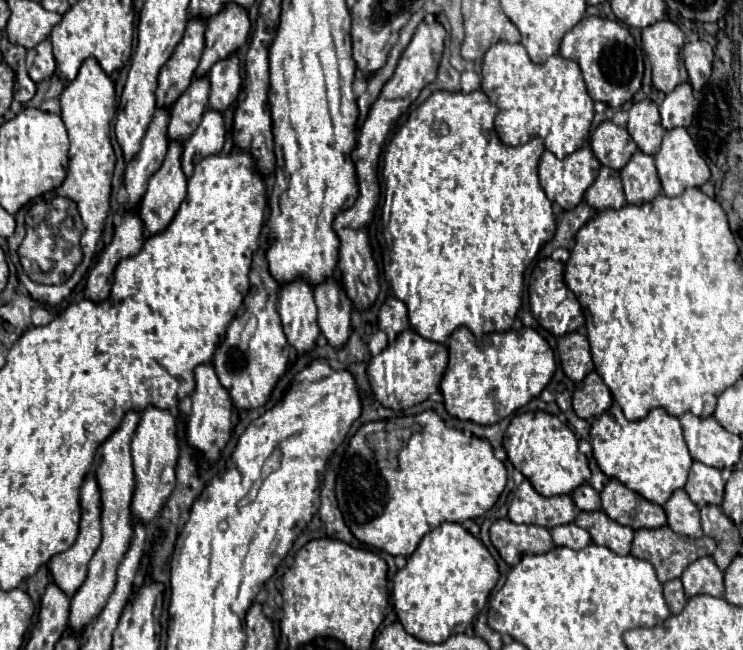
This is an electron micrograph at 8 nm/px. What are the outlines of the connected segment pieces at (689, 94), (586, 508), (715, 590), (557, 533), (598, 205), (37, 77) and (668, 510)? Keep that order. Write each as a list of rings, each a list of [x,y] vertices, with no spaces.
[[[679,84],[673,92],[669,92],[659,106],[661,114],[661,124],[665,130],[683,126],[687,128],[693,122],[695,116],[695,98],[693,98],[693,88],[691,84]]]
[[[583,484],[579,486],[573,494],[571,494],[575,506],[583,512],[595,512],[595,510],[601,510],[601,500],[599,500],[599,494],[589,486],[589,484]]]
[[[711,556],[699,558],[693,564],[687,566],[687,570],[681,576],[685,596],[697,596],[697,594],[709,594],[709,596],[723,596],[723,572],[717,568],[715,560]]]
[[[575,522],[551,528],[551,536],[553,536],[555,546],[567,546],[571,550],[581,550],[587,544],[591,544],[589,532],[583,530],[583,528],[579,528]]]
[[[601,168],[595,184],[585,192],[585,202],[595,210],[607,210],[607,208],[623,208],[625,206],[625,194],[621,186],[621,178],[617,170]]]
[[[43,40],[35,48],[27,50],[27,72],[35,82],[41,82],[55,74],[55,58],[49,40]]]
[[[685,490],[673,492],[673,496],[665,502],[665,514],[667,514],[667,526],[681,536],[689,538],[701,538],[701,522],[699,522],[699,508],[689,500]]]

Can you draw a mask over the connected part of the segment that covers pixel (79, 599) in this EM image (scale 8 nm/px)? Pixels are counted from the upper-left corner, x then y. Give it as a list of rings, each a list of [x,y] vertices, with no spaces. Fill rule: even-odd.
[[[129,410],[119,424],[119,428],[97,448],[95,462],[93,462],[93,474],[101,488],[101,524],[103,524],[103,540],[99,548],[95,550],[87,578],[81,584],[81,588],[71,598],[71,616],[69,616],[69,630],[71,632],[83,632],[85,626],[103,610],[103,604],[107,604],[109,594],[115,588],[115,574],[117,566],[123,560],[123,554],[129,548],[131,536],[133,536],[133,516],[131,516],[131,498],[135,488],[135,476],[133,476],[133,460],[131,460],[131,436],[135,434],[139,422],[139,412]]]

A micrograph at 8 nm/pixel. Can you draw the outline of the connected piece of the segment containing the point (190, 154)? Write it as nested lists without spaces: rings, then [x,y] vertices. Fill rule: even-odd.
[[[207,110],[203,114],[201,124],[193,132],[193,136],[183,144],[183,154],[181,154],[181,168],[187,178],[191,178],[193,168],[199,160],[219,154],[223,148],[225,140],[225,128],[223,128],[223,116],[219,112]]]

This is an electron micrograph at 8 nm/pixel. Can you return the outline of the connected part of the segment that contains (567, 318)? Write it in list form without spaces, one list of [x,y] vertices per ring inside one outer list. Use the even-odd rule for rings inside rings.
[[[551,258],[537,262],[537,266],[533,268],[533,274],[529,280],[529,304],[531,304],[531,312],[533,312],[535,320],[545,330],[549,330],[553,336],[577,332],[585,326],[585,316],[581,312],[581,306],[563,282],[563,264],[555,262]]]

